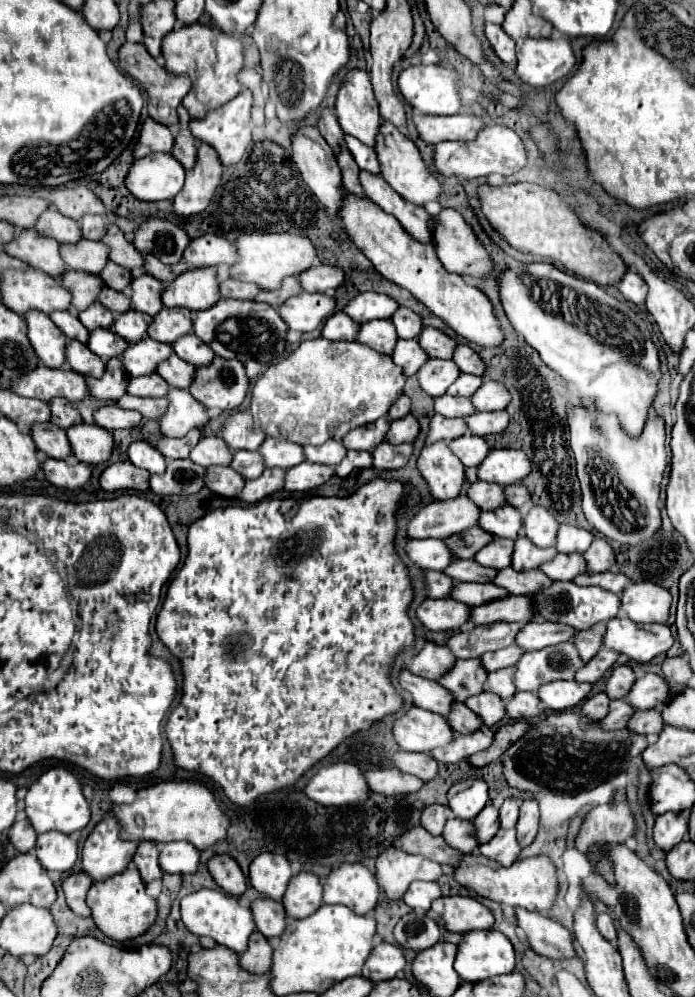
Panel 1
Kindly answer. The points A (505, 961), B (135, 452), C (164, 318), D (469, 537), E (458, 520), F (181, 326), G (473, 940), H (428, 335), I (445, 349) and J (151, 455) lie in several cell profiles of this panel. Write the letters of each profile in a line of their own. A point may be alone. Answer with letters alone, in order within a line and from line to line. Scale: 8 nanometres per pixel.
A G
B J
C F
D
E
H I

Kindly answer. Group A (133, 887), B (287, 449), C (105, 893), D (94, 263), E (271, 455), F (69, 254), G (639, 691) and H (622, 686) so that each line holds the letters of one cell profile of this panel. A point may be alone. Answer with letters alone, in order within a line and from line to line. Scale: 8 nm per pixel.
A C
B E
D F
G
H

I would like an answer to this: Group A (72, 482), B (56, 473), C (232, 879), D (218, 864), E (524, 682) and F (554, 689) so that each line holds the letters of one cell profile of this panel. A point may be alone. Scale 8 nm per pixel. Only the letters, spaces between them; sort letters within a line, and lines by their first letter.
A B
C D
E
F

